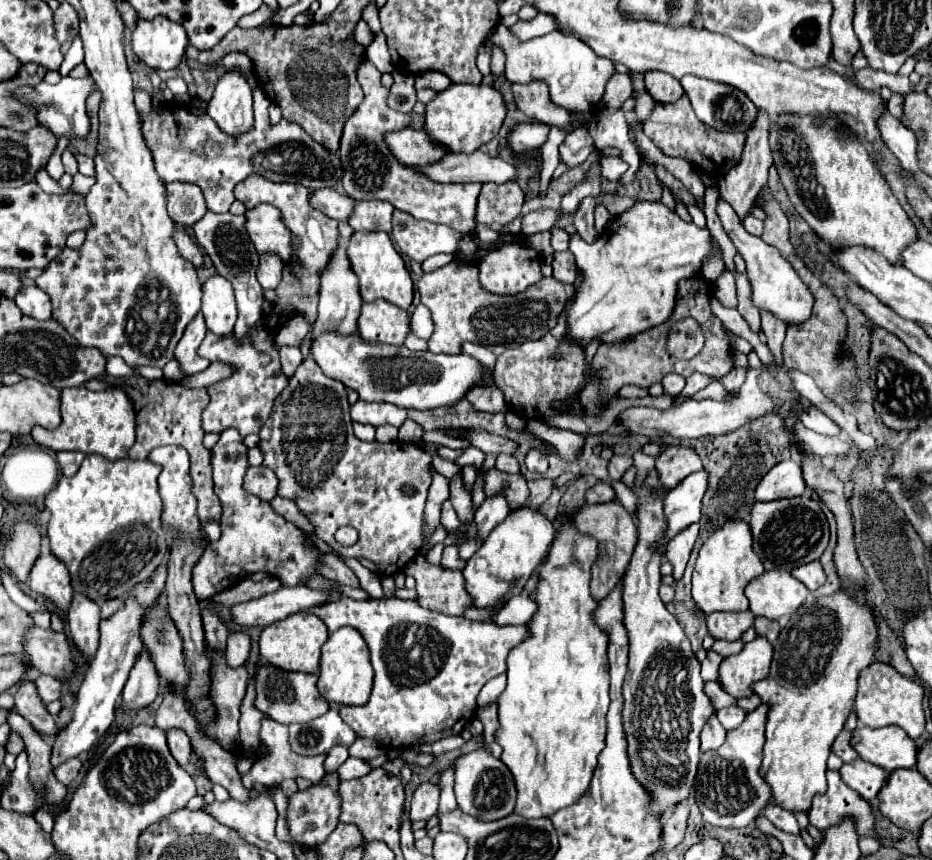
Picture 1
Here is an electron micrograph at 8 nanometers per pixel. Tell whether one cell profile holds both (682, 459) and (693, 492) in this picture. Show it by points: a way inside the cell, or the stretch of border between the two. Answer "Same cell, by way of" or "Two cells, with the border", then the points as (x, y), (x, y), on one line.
Two cells, with the border (669, 490), (674, 489), (680, 481), (685, 480), (686, 477), (689, 477), (692, 473), (697, 473), (703, 468)

